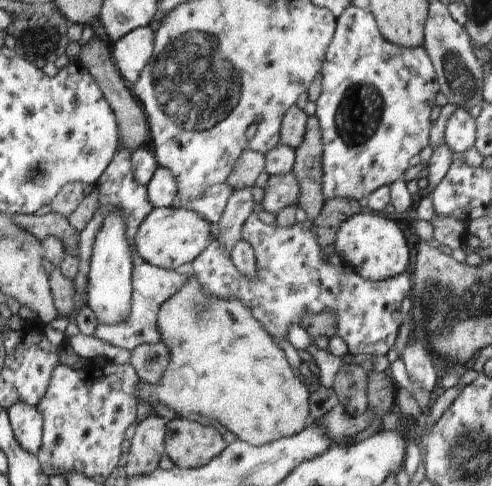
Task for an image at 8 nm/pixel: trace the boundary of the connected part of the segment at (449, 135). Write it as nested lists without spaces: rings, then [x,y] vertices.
[[[460,107],[450,115],[444,133],[448,148],[460,156],[471,148],[476,140],[476,119],[472,118],[468,109]]]

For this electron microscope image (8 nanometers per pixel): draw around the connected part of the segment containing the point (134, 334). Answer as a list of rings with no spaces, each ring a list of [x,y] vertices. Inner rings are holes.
[[[137,252],[133,256],[132,272],[132,314],[122,323],[98,324],[96,327],[96,338],[103,340],[106,344],[120,346],[126,350],[134,351],[141,344],[156,344],[161,341],[158,332],[157,314],[160,306],[173,294],[176,294],[182,284],[188,280],[186,270],[166,270],[146,262]]]

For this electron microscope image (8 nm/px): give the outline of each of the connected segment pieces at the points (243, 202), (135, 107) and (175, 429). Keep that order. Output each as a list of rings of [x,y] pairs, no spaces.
[[[253,186],[235,190],[232,196],[228,198],[228,204],[222,212],[222,218],[218,220],[218,238],[217,241],[230,252],[234,245],[242,239],[241,228],[256,205],[252,196]]]
[[[98,37],[92,38],[85,45],[81,45],[79,61],[90,72],[92,78],[96,81],[98,88],[102,91],[106,102],[112,107],[114,116],[118,120],[118,134],[120,134],[120,146],[128,150],[136,150],[145,145],[148,139],[149,126],[145,112],[132,96],[128,86],[124,84],[123,76],[120,74],[118,67],[115,65],[111,56],[111,48]]]
[[[177,416],[166,423],[165,452],[175,466],[195,469],[214,460],[226,447],[220,432],[189,417]]]

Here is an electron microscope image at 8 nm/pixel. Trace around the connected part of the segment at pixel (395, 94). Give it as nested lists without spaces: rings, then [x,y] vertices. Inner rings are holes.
[[[348,5],[342,14],[336,18],[336,30],[328,45],[324,62],[320,72],[320,79],[322,83],[322,92],[316,100],[315,117],[318,119],[318,124],[321,130],[322,138],[322,196],[324,201],[330,198],[346,198],[353,201],[358,201],[364,196],[369,196],[371,192],[374,192],[378,187],[384,185],[391,185],[394,181],[400,180],[404,176],[404,172],[409,168],[410,158],[416,156],[419,152],[426,148],[429,144],[431,120],[430,111],[434,108],[434,102],[436,96],[440,92],[440,86],[438,80],[436,80],[436,70],[426,52],[426,48],[423,45],[419,47],[406,48],[395,45],[386,40],[382,33],[379,31],[376,18],[369,10],[362,10],[356,8],[356,6]]]

